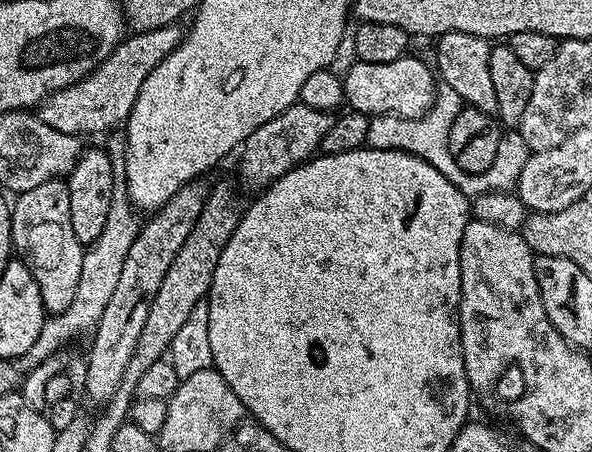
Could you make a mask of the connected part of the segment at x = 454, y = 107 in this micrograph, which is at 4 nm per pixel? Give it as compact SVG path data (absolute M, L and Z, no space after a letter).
M442 84L435 91L433 108L420 118L408 120L400 119L398 116L373 117L368 128L367 147L407 152L428 162L428 166L436 166L436 170L440 170L440 174L444 174L444 178L450 181L453 187L460 189L467 198L479 196L481 192L517 189L520 172L524 170L524 164L528 162L531 154L528 142L524 142L521 134L503 135L500 150L496 150L496 159L493 160L492 166L488 166L488 170L484 170L480 174L460 170L452 150L448 150L448 130L452 130L452 122L463 107L460 94L456 94L456 90L452 90L452 86Z

